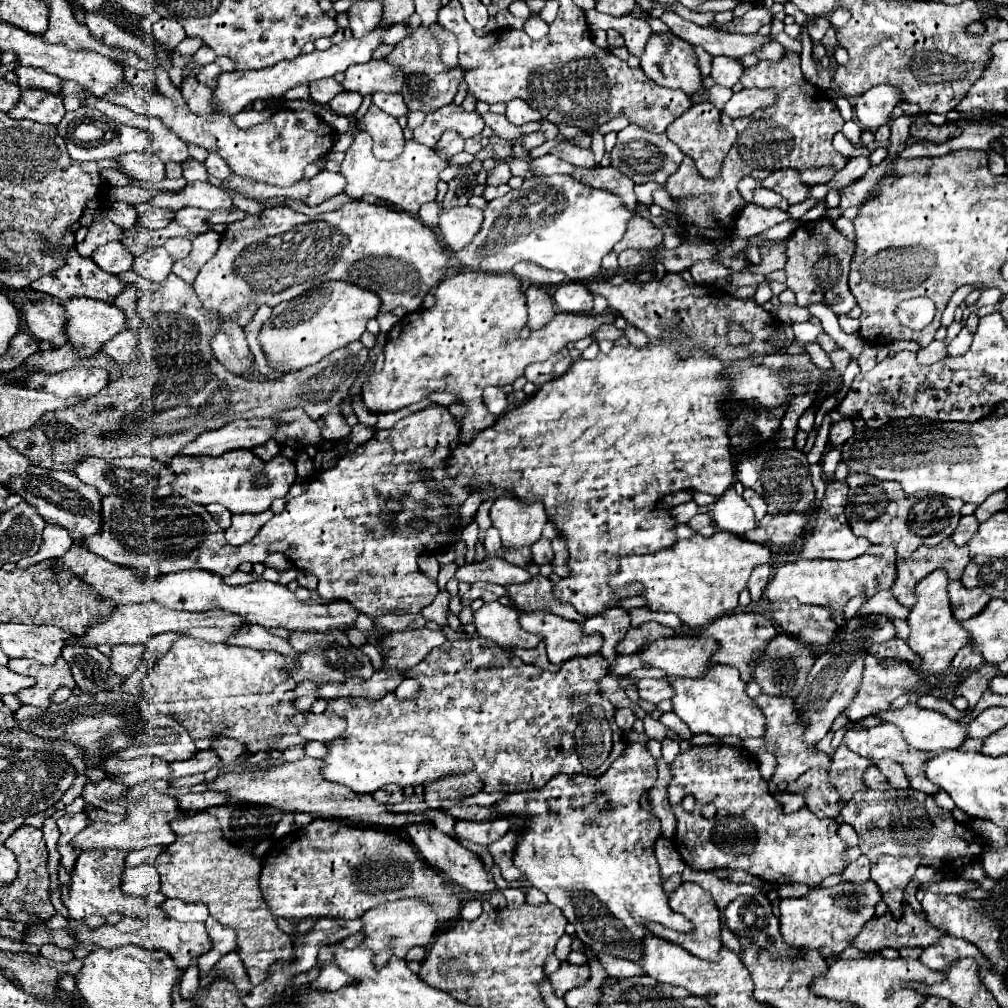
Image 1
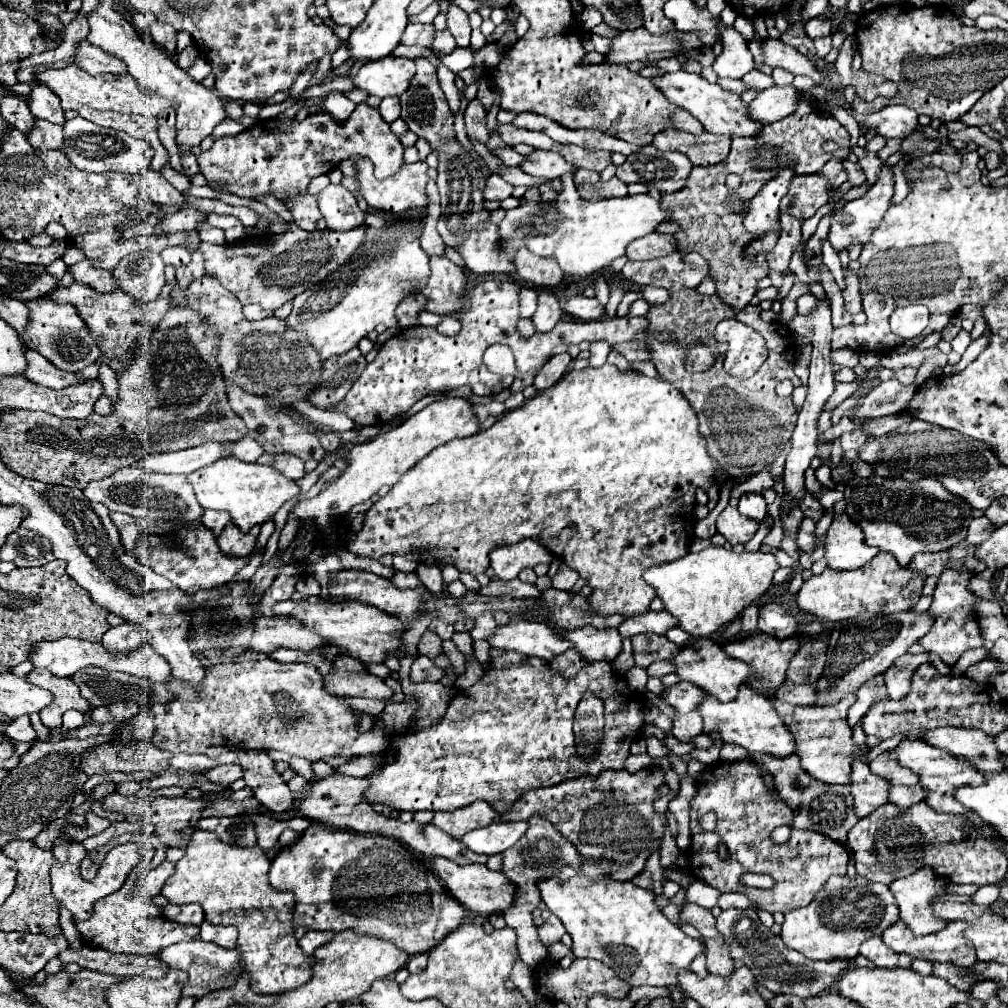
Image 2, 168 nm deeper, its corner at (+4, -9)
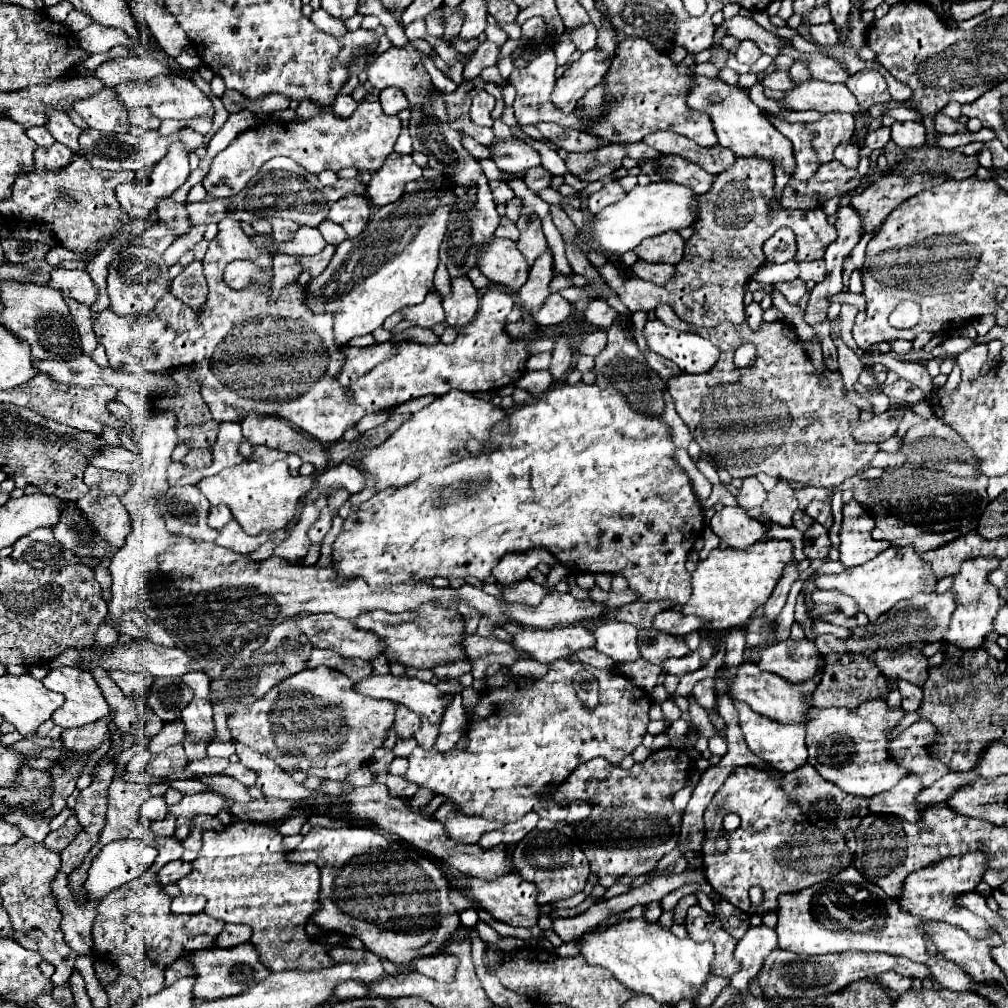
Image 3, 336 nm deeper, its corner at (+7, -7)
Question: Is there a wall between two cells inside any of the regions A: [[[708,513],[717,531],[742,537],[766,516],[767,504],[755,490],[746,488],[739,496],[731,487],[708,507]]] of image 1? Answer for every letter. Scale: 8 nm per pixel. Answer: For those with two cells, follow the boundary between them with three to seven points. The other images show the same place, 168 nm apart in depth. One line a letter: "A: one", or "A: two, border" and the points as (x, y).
A: two, border (742, 495), (743, 499), (751, 507), (756, 523)

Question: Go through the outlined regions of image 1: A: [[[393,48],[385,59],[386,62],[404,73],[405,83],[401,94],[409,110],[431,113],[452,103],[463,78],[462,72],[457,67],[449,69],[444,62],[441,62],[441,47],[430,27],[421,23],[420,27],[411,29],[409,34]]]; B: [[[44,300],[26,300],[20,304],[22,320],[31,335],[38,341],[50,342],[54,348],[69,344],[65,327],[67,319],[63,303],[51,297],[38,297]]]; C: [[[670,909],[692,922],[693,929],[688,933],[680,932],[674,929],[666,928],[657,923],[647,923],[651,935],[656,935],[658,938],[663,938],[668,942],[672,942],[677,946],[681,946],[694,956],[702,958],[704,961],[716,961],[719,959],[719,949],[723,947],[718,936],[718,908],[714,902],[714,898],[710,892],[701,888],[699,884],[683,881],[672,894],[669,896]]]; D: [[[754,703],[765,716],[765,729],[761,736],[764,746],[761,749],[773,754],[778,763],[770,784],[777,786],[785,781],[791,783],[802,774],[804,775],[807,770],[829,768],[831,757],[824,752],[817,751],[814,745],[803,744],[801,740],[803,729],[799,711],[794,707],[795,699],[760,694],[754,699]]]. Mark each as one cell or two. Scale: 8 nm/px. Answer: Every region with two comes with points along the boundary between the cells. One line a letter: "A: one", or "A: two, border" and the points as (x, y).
A: one
B: one
C: one
D: one

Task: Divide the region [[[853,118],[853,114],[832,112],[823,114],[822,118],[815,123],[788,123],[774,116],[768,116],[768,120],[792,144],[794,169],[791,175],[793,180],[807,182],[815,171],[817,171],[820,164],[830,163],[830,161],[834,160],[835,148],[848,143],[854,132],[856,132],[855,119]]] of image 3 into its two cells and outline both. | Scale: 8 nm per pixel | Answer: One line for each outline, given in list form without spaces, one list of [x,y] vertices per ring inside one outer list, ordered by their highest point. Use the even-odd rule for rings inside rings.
[[[832,112],[823,114],[815,123],[803,123],[805,128],[814,132],[812,146],[820,164],[834,160],[835,148],[850,141],[856,132],[853,118],[853,114]]]
[[[770,115],[768,120],[792,144],[794,157],[792,179],[807,182],[820,166],[812,146],[813,130],[805,128],[802,122],[788,123],[785,120]]]

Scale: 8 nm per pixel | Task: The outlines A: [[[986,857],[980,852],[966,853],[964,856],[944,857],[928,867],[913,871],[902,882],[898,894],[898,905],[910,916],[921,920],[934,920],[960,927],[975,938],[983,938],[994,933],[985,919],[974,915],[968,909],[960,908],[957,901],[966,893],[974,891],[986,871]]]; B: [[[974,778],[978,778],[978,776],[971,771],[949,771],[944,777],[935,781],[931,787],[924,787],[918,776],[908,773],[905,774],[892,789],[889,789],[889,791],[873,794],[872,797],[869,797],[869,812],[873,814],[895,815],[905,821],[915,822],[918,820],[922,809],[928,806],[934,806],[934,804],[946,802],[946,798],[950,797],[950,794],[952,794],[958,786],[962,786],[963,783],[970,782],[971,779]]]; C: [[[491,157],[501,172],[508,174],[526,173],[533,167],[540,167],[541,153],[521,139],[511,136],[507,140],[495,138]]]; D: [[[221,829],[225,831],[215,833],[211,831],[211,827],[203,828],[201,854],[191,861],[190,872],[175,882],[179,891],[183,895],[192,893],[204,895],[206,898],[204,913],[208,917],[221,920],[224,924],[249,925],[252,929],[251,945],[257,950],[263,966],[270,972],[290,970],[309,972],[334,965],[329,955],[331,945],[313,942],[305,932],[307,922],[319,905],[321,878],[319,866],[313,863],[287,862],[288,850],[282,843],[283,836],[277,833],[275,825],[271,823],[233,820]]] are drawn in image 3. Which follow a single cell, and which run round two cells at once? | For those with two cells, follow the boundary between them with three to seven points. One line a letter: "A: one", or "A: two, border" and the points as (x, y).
A: one
B: two, border (924, 787), (915, 794), (915, 799), (925, 806)
C: one
D: one

